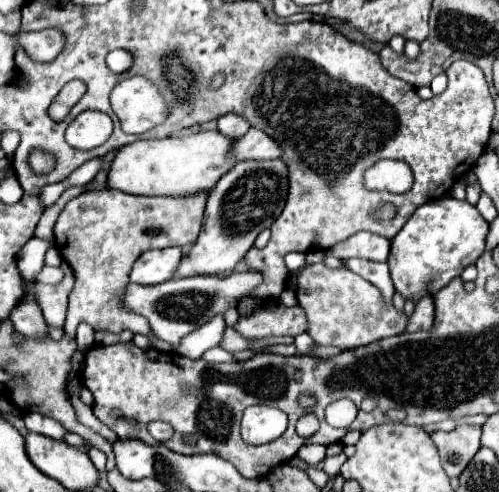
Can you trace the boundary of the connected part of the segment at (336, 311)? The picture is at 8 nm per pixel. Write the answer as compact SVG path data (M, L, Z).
M322 262L302 268L296 282L298 304L308 314L308 334L316 344L334 344L342 350L366 346L386 336L396 336L406 330L408 318L404 312L382 306L382 296L376 286L348 268L328 268Z

